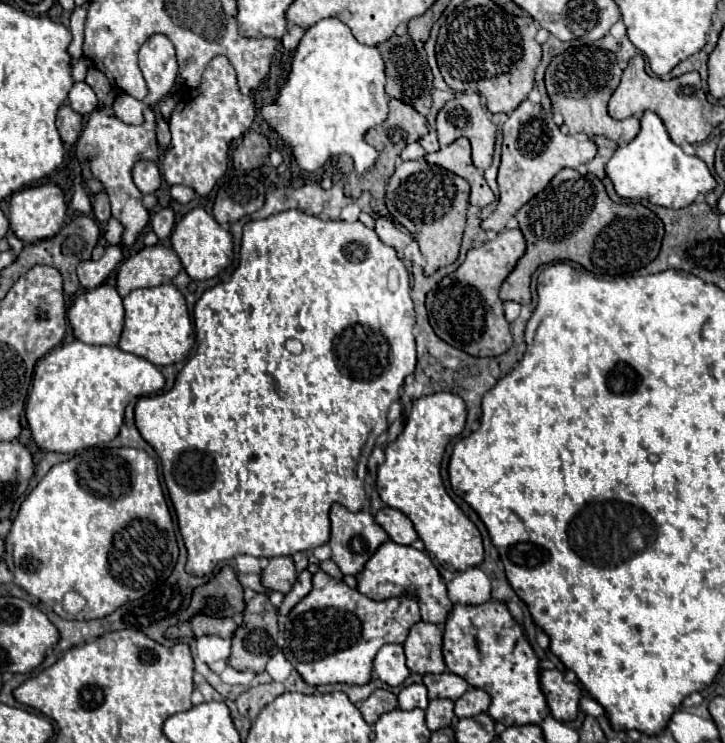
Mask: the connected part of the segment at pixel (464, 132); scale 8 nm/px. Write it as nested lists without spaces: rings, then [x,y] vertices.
[[[461,93],[461,95],[457,95],[453,101],[445,103],[443,109],[437,115],[437,137],[439,137],[439,143],[449,145],[457,137],[467,137],[471,141],[471,147],[473,147],[473,165],[479,171],[485,171],[487,167],[491,167],[493,147],[495,147],[495,133],[497,133],[497,127],[485,115],[477,93]]]

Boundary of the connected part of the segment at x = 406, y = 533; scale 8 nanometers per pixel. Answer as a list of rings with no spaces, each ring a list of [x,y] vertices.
[[[383,507],[375,513],[375,521],[385,529],[385,533],[391,537],[391,541],[399,545],[411,545],[417,539],[417,533],[413,529],[413,523],[397,509]]]

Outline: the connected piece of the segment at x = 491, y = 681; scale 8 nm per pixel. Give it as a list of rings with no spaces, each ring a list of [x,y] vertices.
[[[503,603],[455,605],[445,623],[443,657],[451,673],[491,695],[489,715],[505,727],[539,725],[549,715],[545,695],[539,687],[539,659]]]

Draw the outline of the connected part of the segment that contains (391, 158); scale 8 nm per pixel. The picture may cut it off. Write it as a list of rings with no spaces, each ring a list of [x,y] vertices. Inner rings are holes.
[[[391,99],[391,101],[389,101],[389,117],[385,119],[385,123],[381,123],[381,125],[377,125],[377,127],[373,127],[373,129],[369,129],[369,131],[365,133],[365,141],[367,141],[371,147],[375,147],[375,149],[377,149],[377,155],[379,155],[379,157],[377,157],[377,163],[371,167],[371,171],[363,173],[363,175],[357,175],[351,157],[349,157],[349,155],[341,155],[341,157],[339,157],[339,169],[341,169],[341,173],[343,173],[345,193],[347,193],[349,197],[359,197],[363,191],[369,191],[379,203],[383,203],[385,181],[393,175],[393,171],[395,171],[395,161],[397,161],[401,149],[403,149],[407,143],[417,141],[417,139],[423,137],[425,133],[427,133],[427,119],[425,119],[421,113],[417,113],[411,105],[405,105],[405,103],[399,101],[399,99]]]

